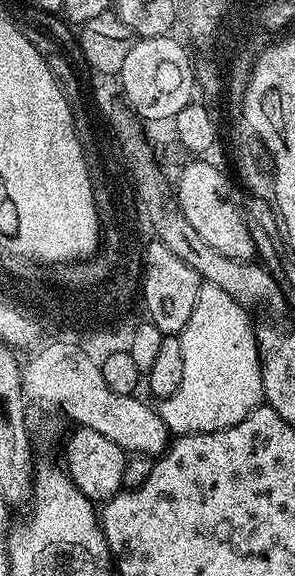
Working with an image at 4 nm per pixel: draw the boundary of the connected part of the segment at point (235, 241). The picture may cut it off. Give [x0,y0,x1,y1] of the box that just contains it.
[176,160,254,262]

